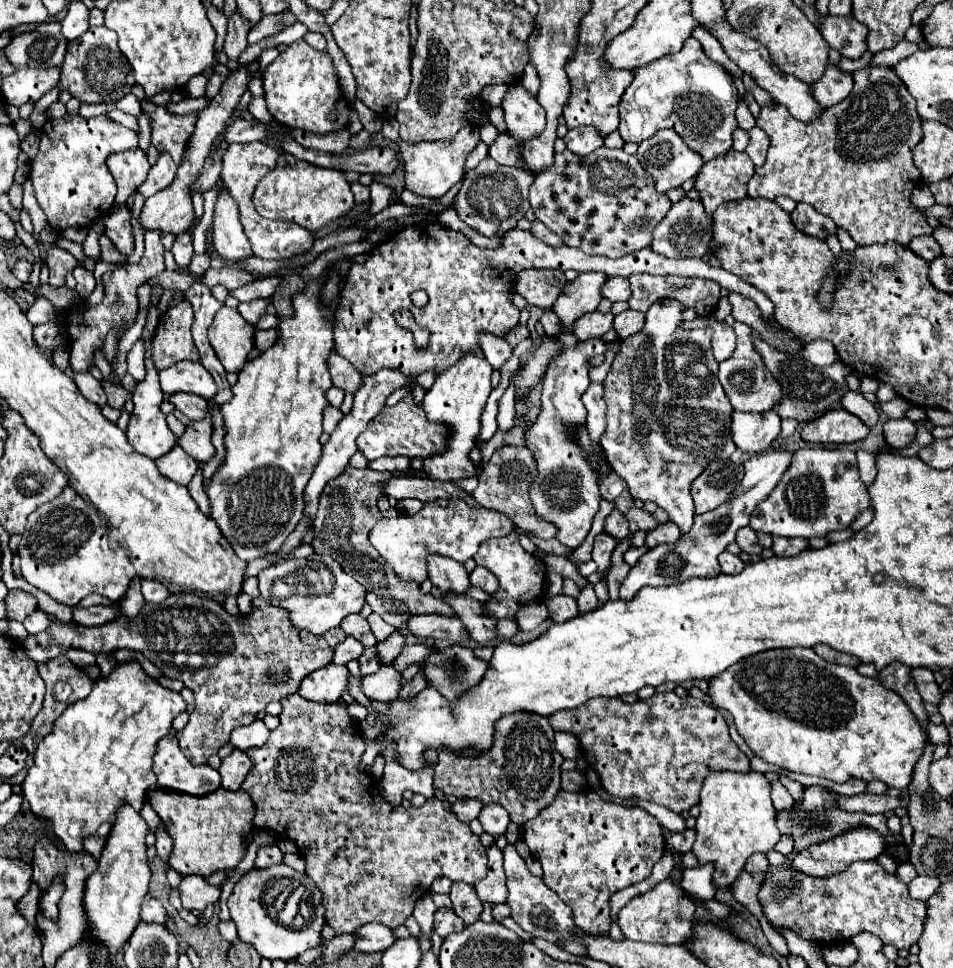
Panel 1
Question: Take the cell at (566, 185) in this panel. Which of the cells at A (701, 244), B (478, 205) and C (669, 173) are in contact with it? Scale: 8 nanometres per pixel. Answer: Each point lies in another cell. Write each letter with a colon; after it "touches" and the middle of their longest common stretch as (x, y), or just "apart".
A: touches (658, 223)
B: touches (528, 192)
C: touches (649, 175)

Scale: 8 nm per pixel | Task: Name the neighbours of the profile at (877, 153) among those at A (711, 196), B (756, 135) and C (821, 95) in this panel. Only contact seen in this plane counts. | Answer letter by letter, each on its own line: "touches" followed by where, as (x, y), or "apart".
A: touches (749, 180)
B: touches (768, 145)
C: touches (846, 97)

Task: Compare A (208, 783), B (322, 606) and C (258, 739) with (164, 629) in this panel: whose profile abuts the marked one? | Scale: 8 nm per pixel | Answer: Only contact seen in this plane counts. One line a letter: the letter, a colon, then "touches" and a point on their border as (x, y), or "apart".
A: touches (185, 755)
B: touches (282, 610)
C: touches (240, 725)

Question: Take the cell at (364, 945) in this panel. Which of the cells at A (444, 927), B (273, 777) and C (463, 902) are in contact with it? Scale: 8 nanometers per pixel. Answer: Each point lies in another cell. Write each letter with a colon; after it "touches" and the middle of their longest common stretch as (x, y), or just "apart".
A: apart
B: touches (375, 922)
C: apart

